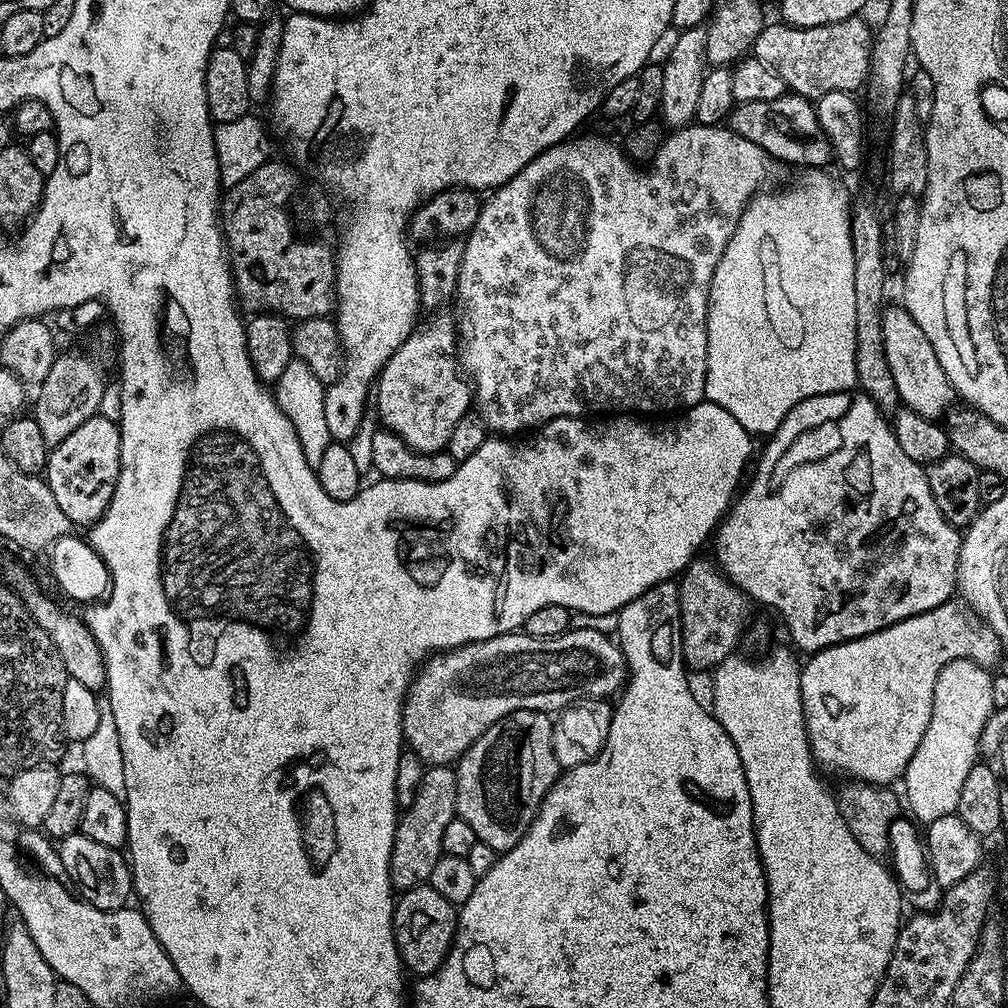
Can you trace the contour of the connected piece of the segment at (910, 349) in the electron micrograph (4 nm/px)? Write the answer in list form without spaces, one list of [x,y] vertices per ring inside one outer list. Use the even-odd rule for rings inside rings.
[[[885,307],[882,314],[882,342],[886,350],[886,366],[890,366],[890,376],[894,378],[900,404],[919,416],[943,417],[957,403],[958,397],[946,370],[942,370],[942,362],[938,362],[938,354],[934,354],[930,338],[922,334],[922,326],[914,322],[907,308]]]

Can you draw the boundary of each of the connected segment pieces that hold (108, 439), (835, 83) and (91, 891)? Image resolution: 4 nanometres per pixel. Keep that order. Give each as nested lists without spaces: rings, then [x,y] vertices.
[[[97,414],[74,430],[48,457],[46,481],[73,525],[91,526],[104,515],[120,473],[120,425]]]
[[[851,16],[842,22],[809,28],[775,23],[765,23],[752,43],[751,55],[766,62],[766,66],[774,66],[774,70],[795,95],[819,98],[822,94],[830,94],[830,90],[855,93],[856,88],[865,87],[872,67],[874,32],[871,27],[868,29],[864,18]]]
[[[77,830],[59,841],[58,855],[68,880],[78,889],[79,895],[98,906],[98,910],[118,910],[129,903],[134,892],[132,869],[123,851],[102,846],[102,842],[94,842],[94,838],[86,838]]]

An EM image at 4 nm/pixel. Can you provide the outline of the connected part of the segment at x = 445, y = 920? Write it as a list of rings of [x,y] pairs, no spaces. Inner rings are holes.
[[[429,883],[420,884],[417,888],[409,888],[407,890],[401,891],[399,893],[398,899],[395,901],[392,910],[392,928],[396,931],[396,942],[399,945],[400,959],[405,967],[405,969],[411,970],[412,968],[416,971],[416,974],[427,974],[429,972],[436,971],[440,967],[440,963],[445,960],[450,954],[450,949],[452,947],[452,939],[456,936],[456,922],[458,919],[457,909],[451,904],[446,898],[442,898],[442,894],[438,894],[438,890],[434,890],[432,885]]]

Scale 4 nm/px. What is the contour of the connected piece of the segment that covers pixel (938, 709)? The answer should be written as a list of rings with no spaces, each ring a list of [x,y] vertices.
[[[966,659],[950,662],[942,670],[942,674],[938,674],[938,682],[934,686],[934,706],[930,714],[930,726],[926,726],[926,734],[922,734],[922,742],[918,742],[918,750],[914,750],[914,758],[910,758],[902,777],[907,811],[909,808],[913,812],[911,815],[921,825],[930,825],[938,818],[946,818],[956,812],[958,798],[962,798],[962,785],[966,783],[966,774],[970,774],[970,770],[978,763],[978,757],[981,755],[980,735],[994,710],[992,677],[993,673],[989,669]]]

